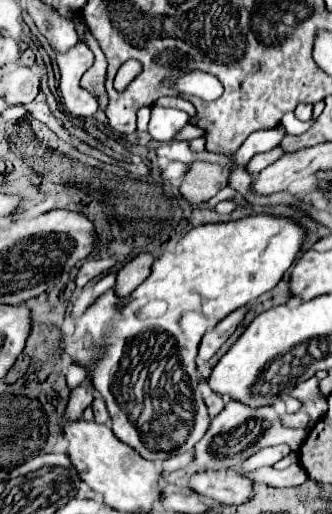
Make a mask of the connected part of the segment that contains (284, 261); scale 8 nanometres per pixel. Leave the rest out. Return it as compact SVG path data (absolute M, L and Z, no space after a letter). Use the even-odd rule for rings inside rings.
M258 213L258 215L250 215L250 217L244 217L244 219L236 219L236 221L228 221L228 223L206 223L206 225L200 225L200 227L194 227L190 229L178 243L174 249L170 251L164 251L152 265L152 273L150 277L134 291L130 293L130 297L124 297L124 299L118 299L112 291L106 291L100 299L96 299L86 311L84 315L76 321L76 331L72 337L64 337L62 341L62 351L70 355L72 361L84 365L90 369L90 377L92 377L92 383L94 383L94 389L104 397L106 401L106 407L108 407L108 413L110 413L110 419L112 419L112 431L114 435L124 441L126 445L130 445L132 449L136 449L144 459L148 461L166 461L168 457L176 455L176 453L186 453L190 451L198 439L202 439L210 427L210 415L208 415L208 407L202 399L202 395L198 393L198 383L200 379L196 377L196 355L198 355L198 345L204 337L204 333L212 327L216 327L216 323L220 323L228 313L236 311L238 307L244 307L248 303L252 303L254 299L258 299L262 293L270 291L280 279L282 275L288 271L288 267L296 261L296 255L302 251L302 245L308 237L308 229L304 225L300 225L300 221L296 221L294 217L284 217L284 215L270 215L270 213ZM170 335L176 339L176 345L178 345L178 357L180 361L170 361Z

